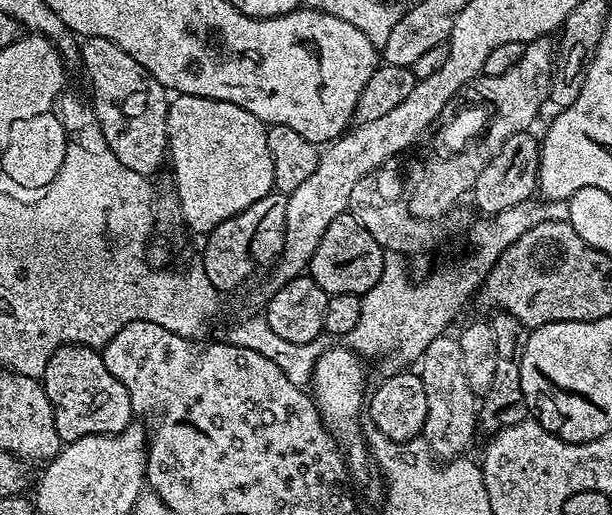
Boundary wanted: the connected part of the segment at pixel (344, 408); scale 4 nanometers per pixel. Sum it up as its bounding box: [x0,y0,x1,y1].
[311,346,371,480]

